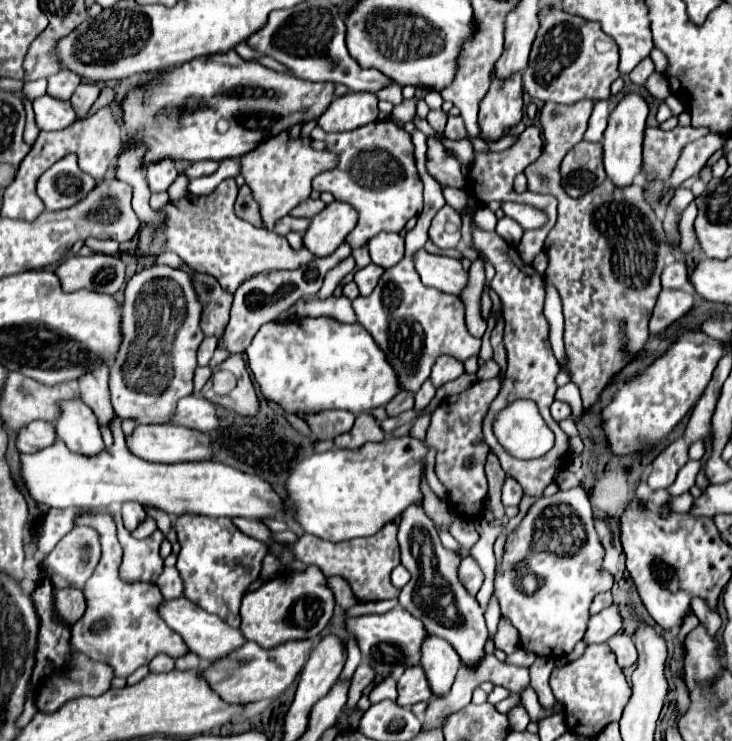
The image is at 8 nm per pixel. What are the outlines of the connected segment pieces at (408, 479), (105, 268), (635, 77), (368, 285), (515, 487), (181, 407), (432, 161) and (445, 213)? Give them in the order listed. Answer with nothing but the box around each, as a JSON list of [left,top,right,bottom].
[[287,436,429,542],[55,254,125,294],[629,58,655,84],[353,264,383,296],[503,478,523,506],[173,394,221,432],[427,138,465,188],[429,204,461,250]]

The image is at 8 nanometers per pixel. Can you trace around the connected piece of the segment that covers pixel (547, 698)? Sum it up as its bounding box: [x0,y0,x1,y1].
[529,656,555,710]

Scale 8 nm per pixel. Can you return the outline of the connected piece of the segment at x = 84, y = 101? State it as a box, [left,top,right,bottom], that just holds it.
[71,82,101,118]

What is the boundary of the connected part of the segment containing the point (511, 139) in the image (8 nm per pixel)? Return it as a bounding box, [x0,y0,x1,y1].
[486,135,518,152]

